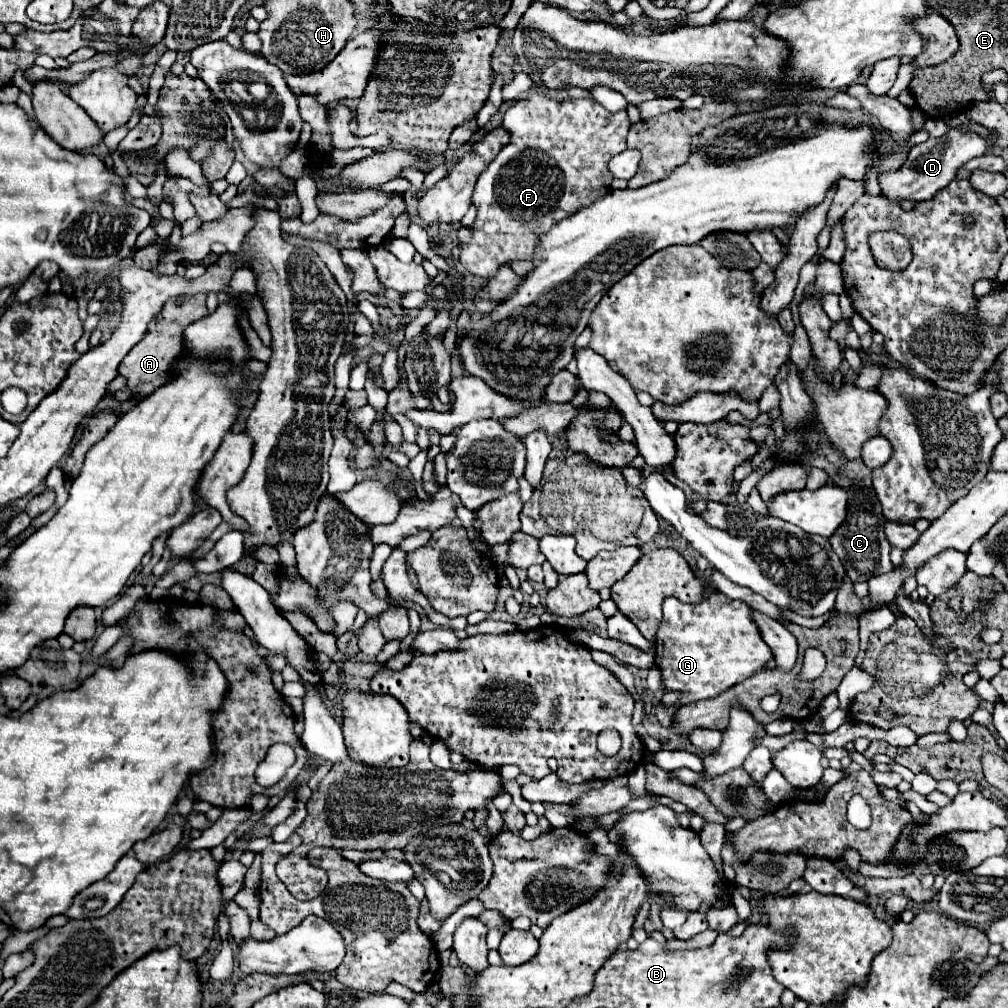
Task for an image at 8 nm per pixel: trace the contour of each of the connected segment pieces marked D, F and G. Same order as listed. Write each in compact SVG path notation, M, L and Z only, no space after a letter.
M948 128L948 132L940 138L928 138L922 144L916 144L910 154L908 160L904 162L904 166L896 172L886 172L880 174L880 188L882 194L888 196L890 200L898 202L900 198L908 198L912 202L922 202L932 198L938 190L942 190L944 186L948 186L954 178L956 178L956 170L962 168L968 160L976 158L976 156L984 156L988 154L998 142L998 132L996 130L988 130L986 136L980 136L976 132L970 132L968 128Z
M533 94L528 100L514 102L506 114L502 126L512 134L512 140L504 150L490 162L490 166L480 174L472 202L476 204L478 216L472 224L474 236L462 248L460 264L474 276L484 280L496 276L496 270L514 260L532 260L536 246L540 244L540 234L546 234L550 226L564 218L570 218L580 208L592 204L610 192L610 182L614 180L608 172L608 162L612 156L626 150L626 136L630 130L628 112L608 112L592 98L578 98L558 102L554 98Z
M712 592L698 604L684 604L676 598L664 600L664 618L654 642L656 666L664 674L664 688L682 692L682 704L718 696L730 686L744 682L772 660L770 646L760 638L752 608L742 600L730 600Z

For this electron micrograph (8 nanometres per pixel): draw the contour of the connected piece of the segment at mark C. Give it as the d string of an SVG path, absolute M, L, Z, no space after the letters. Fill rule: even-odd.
M820 434L816 450L808 454L808 458L802 462L806 468L822 468L828 476L830 482L846 490L848 494L848 514L846 520L838 526L838 530L832 534L830 544L838 558L842 560L846 574L852 582L866 582L868 578L862 576L872 576L872 574L886 574L894 568L890 562L890 544L884 536L884 514L880 510L880 502L876 498L876 492L872 490L872 470L864 466L864 462L858 460L846 460L840 450L836 450L828 438Z

